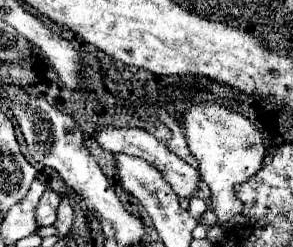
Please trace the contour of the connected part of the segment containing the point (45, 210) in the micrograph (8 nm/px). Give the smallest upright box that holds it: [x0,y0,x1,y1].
[36,188,60,226]

